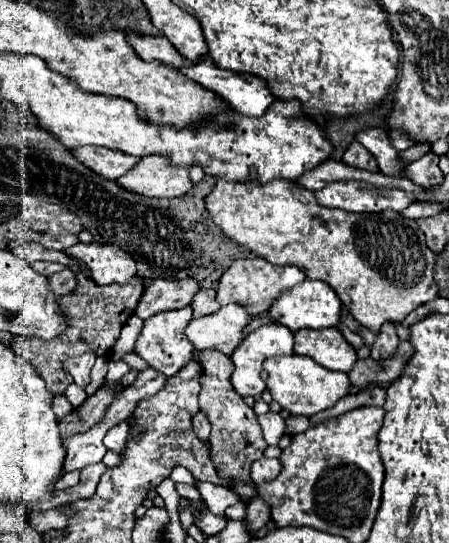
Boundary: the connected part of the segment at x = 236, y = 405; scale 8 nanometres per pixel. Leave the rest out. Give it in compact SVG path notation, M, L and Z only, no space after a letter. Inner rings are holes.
M202 350L198 354L198 364L202 368L202 390L200 390L200 410L208 416L212 424L210 432L210 446L212 446L212 458L218 466L218 472L222 472L224 478L232 480L244 480L250 482L250 466L254 460L262 458L262 450L268 446L262 438L256 414L250 406L244 404L242 398L238 398L230 386L230 370L234 370L232 360L222 354L220 350Z

